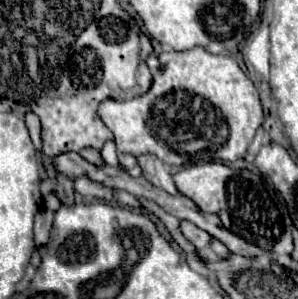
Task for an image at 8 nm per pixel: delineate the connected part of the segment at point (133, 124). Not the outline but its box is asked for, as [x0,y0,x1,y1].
[98,48,264,166]

